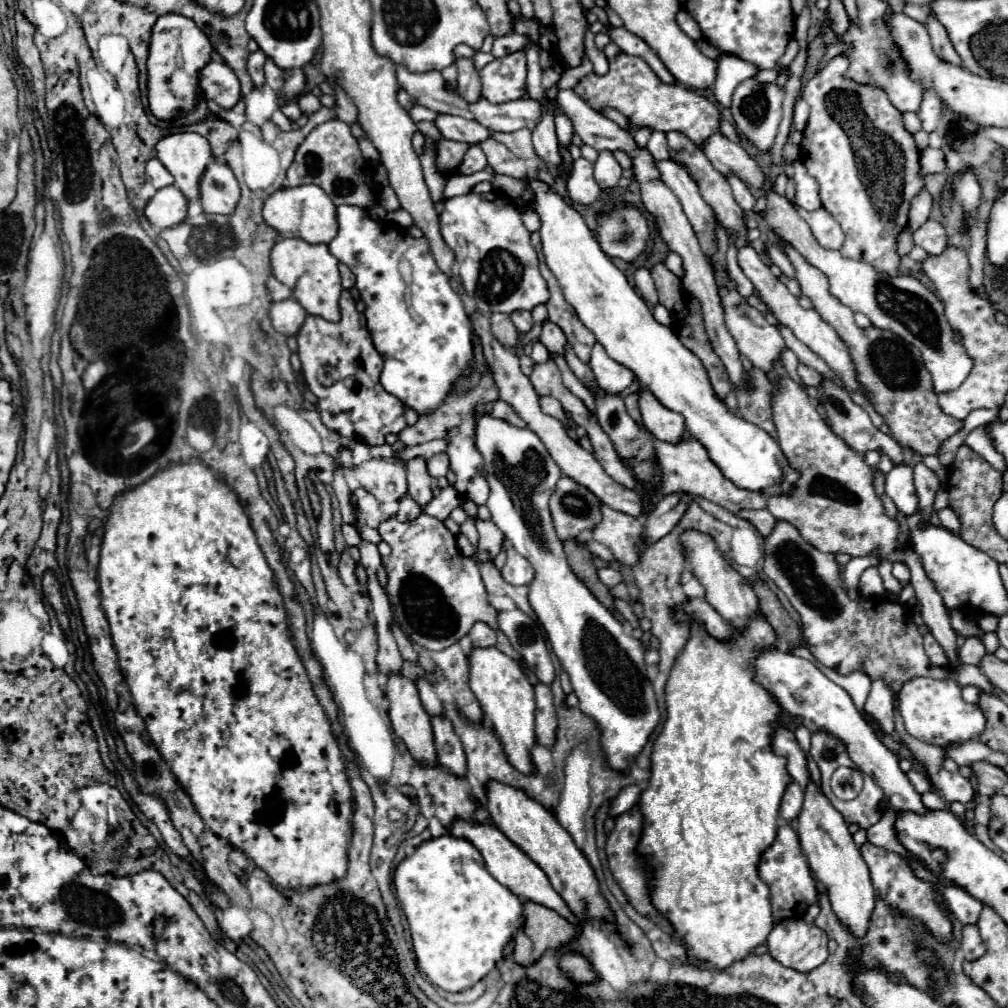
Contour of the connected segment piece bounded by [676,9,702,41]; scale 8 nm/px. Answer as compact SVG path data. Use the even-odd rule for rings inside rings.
M682 9L678 15L676 15L676 21L678 21L678 25L680 25L680 29L690 37L690 39L702 39L702 33L700 33L700 29L698 29L698 25L696 25L696 21Z

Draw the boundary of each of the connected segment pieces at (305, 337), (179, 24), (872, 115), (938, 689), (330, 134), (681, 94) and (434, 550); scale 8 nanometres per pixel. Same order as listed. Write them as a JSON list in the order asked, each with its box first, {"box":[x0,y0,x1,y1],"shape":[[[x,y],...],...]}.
[{"box":[298,291,406,445],"shape":[[[342,291],[340,313],[342,317],[338,323],[316,315],[306,317],[298,331],[302,373],[310,391],[318,399],[316,409],[326,427],[366,445],[384,445],[384,437],[388,433],[398,435],[406,427],[404,403],[380,385],[384,359],[372,343],[366,317],[358,313],[356,303],[348,291]]]},{"box":[148,15,212,119],"shape":[[[162,15],[152,27],[148,57],[148,103],[158,119],[174,119],[194,109],[198,95],[198,71],[210,61],[212,45],[196,23],[184,15]]]},{"box":[800,55,924,275],"shape":[[[838,55],[802,85],[800,97],[810,105],[810,119],[800,143],[800,161],[820,183],[822,207],[840,223],[846,235],[840,253],[850,259],[864,259],[864,263],[872,263],[876,271],[896,275],[900,261],[896,253],[896,235],[908,225],[910,199],[924,187],[918,165],[918,147],[912,135],[904,129],[902,113],[890,103],[886,91],[878,85],[856,83],[846,77],[848,67],[850,61],[844,55]]]},{"box":[898,677,986,745],"shape":[[[914,677],[906,681],[898,693],[898,709],[904,719],[906,731],[926,743],[932,745],[948,745],[962,743],[968,739],[976,739],[986,729],[986,717],[978,705],[966,703],[960,695],[960,685],[954,679],[932,679],[932,677]]]},{"box":[288,119,376,209],"shape":[[[330,119],[310,131],[310,135],[296,149],[294,161],[288,169],[290,187],[296,185],[318,185],[334,205],[358,205],[368,209],[376,203],[376,191],[372,177],[366,173],[366,161],[358,149],[356,137],[350,133],[348,123],[340,119]]]},{"box":[574,53,720,147],"shape":[[[618,53],[614,59],[610,59],[610,71],[606,75],[590,73],[582,77],[574,87],[574,93],[580,95],[594,111],[602,111],[608,107],[618,109],[634,129],[646,127],[650,131],[662,133],[680,131],[698,147],[700,143],[704,143],[704,135],[712,135],[712,131],[718,131],[720,111],[714,103],[688,87],[662,83],[644,59],[626,53]]]},{"box":[378,513,496,651],"shape":[[[422,513],[420,517],[402,523],[392,517],[380,523],[378,531],[382,539],[392,547],[390,559],[386,563],[388,571],[386,593],[390,599],[394,621],[414,643],[432,651],[440,651],[444,647],[450,647],[452,643],[458,643],[460,637],[464,637],[476,621],[492,623],[492,627],[496,627],[496,609],[486,601],[486,589],[480,579],[478,563],[474,561],[474,557],[466,557],[458,551],[454,535],[444,527],[440,519]]]}]

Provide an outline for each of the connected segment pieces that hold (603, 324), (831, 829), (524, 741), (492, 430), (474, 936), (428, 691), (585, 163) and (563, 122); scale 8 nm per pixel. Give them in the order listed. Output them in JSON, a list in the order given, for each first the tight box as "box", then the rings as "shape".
[{"box":[526,177,798,495],"shape":[[[526,177],[526,181],[532,207],[542,221],[540,239],[546,265],[556,275],[566,301],[574,307],[580,321],[596,335],[596,341],[606,353],[628,367],[642,387],[652,391],[666,409],[684,417],[690,435],[706,447],[710,459],[734,485],[764,491],[766,495],[788,491],[796,483],[798,473],[788,467],[788,459],[780,451],[778,441],[764,429],[726,409],[724,401],[714,395],[700,359],[680,343],[670,327],[660,325],[652,317],[652,311],[628,283],[626,275],[600,249],[582,215],[538,177]]]},{"box":[796,779,876,937],"shape":[[[812,779],[804,791],[804,805],[796,819],[796,831],[810,869],[816,873],[816,877],[824,883],[828,891],[834,913],[850,929],[850,933],[862,937],[866,933],[868,919],[874,909],[874,897],[876,897],[868,873],[868,865],[864,863],[860,849],[856,847],[844,817],[832,807],[828,797]]]},{"box":[470,647,536,773],"shape":[[[474,647],[470,653],[470,687],[482,705],[482,711],[492,719],[494,731],[500,737],[508,761],[520,771],[528,773],[532,767],[530,747],[536,743],[534,735],[534,689],[522,673],[520,665],[496,647]]]},{"box":[474,413,660,771],"shape":[[[488,413],[476,417],[474,445],[484,459],[480,471],[490,485],[490,497],[486,501],[486,507],[492,513],[492,521],[504,533],[504,537],[514,545],[514,549],[530,561],[530,565],[536,571],[536,577],[530,583],[530,595],[528,595],[530,605],[532,605],[534,613],[538,615],[538,621],[546,629],[556,657],[560,659],[562,667],[570,675],[570,683],[574,687],[574,693],[578,695],[580,709],[586,715],[594,717],[602,729],[602,749],[606,751],[608,765],[612,769],[626,771],[628,765],[632,763],[632,759],[646,745],[654,727],[658,725],[660,711],[656,705],[652,685],[646,683],[642,643],[638,639],[626,635],[622,623],[574,575],[574,571],[570,569],[566,555],[562,551],[562,541],[554,533],[554,525],[552,525],[552,517],[550,517],[550,509],[548,509],[548,497],[554,491],[556,481],[562,477],[560,467],[552,461],[550,453],[546,451],[544,443],[538,439],[538,435],[534,431],[520,429],[520,427],[510,425],[504,419],[492,417]]]},{"box":[394,833,524,999],"shape":[[[448,833],[438,839],[424,841],[414,851],[414,855],[398,863],[398,867],[394,870],[394,889],[410,925],[418,969],[424,971],[430,983],[436,985],[436,993],[438,989],[462,991],[472,987],[474,983],[484,981],[484,993],[492,989],[492,999],[494,995],[497,999],[504,987],[504,981],[502,981],[502,971],[506,967],[504,963],[508,963],[508,959],[514,961],[513,956],[502,958],[502,951],[508,941],[515,939],[520,919],[522,919],[522,911],[524,911],[524,901],[516,893],[512,893],[508,887],[500,885],[486,871],[486,863],[480,851],[470,841],[452,837]]]},{"box":[416,677,442,715],"shape":[[[418,677],[416,679],[416,687],[418,687],[418,693],[420,693],[420,699],[422,699],[422,705],[424,709],[428,711],[428,715],[442,715],[442,703],[440,699],[436,697],[436,691],[434,691],[434,685],[426,679],[426,677]]]},{"box":[566,157,600,205],"shape":[[[584,157],[576,159],[566,187],[574,203],[584,203],[584,205],[594,203],[600,195],[600,187],[594,183],[594,163]]]},{"box":[556,115,574,147],"shape":[[[556,115],[556,133],[558,133],[558,141],[562,147],[568,147],[572,143],[572,137],[574,137],[574,129],[572,129],[572,123],[566,115]]]}]

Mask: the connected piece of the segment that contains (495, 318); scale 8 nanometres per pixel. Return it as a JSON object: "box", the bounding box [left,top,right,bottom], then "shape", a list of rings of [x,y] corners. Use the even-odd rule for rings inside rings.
{"box":[492,313,518,347],"shape":[[[504,313],[492,315],[492,335],[506,347],[514,347],[518,343],[518,331],[512,327],[512,321]]]}

